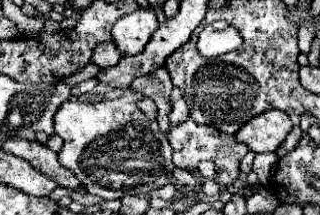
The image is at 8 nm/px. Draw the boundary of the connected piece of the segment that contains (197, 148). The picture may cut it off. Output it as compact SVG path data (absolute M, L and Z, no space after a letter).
M188 119L186 123L174 127L168 133L168 141L170 141L172 149L174 149L174 165L176 167L192 171L192 169L198 167L200 161L212 161L216 165L216 171L218 171L212 181L222 185L222 187L228 187L228 185L232 185L236 181L236 177L240 173L240 161L248 151L248 147L238 143L232 135L226 135L226 133L214 129L214 127L196 125L192 119Z

